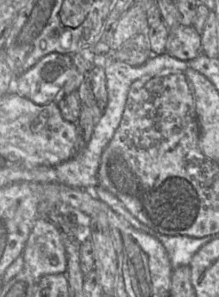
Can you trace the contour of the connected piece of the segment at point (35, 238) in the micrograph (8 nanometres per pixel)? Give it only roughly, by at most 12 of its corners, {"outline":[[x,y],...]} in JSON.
{"outline":[[43,217],[22,257],[36,281],[67,270],[61,233]]}

